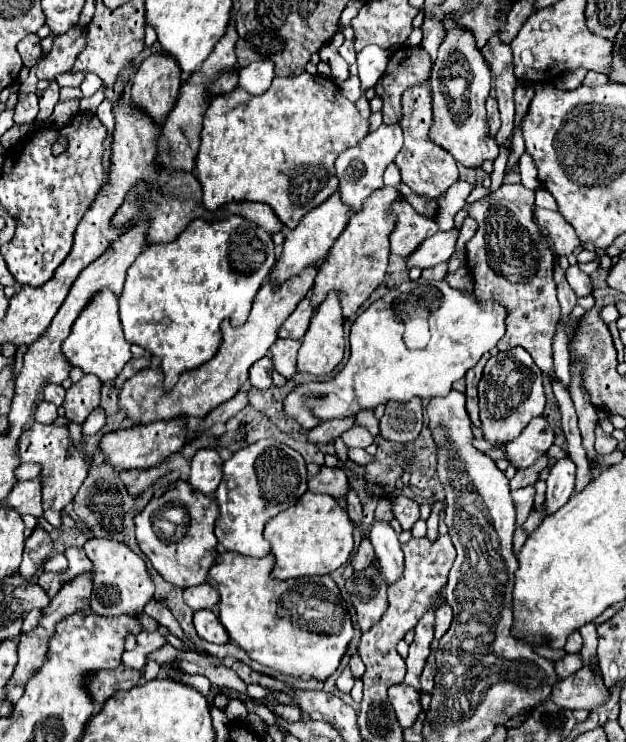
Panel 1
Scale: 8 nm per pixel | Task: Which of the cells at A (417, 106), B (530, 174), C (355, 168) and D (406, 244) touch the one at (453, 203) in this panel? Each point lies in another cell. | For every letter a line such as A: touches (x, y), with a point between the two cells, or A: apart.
A: touches (450, 186)
B: apart
C: apart
D: touches (436, 224)

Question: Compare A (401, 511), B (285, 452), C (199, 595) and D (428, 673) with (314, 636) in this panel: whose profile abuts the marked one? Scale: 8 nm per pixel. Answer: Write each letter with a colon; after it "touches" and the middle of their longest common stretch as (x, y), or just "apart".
A: apart
B: touches (245, 554)
C: touches (217, 600)
D: apart

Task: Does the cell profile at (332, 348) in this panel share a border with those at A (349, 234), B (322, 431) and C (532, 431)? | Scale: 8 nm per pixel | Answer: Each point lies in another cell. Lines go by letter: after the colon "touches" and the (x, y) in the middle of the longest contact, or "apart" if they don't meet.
A: touches (338, 298)
B: apart
C: apart

